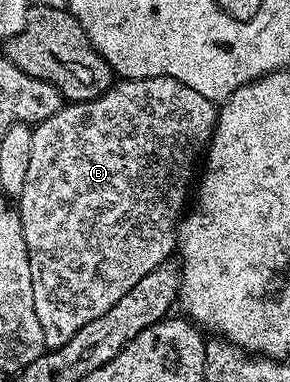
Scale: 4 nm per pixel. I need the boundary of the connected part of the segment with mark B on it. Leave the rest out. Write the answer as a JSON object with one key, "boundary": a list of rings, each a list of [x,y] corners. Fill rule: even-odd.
{"boundary":[[[144,77],[143,79],[122,79],[115,82],[113,87],[109,87],[104,94],[92,101],[84,101],[83,103],[67,102],[55,115],[48,117],[44,122],[37,124],[33,128],[32,157],[28,161],[28,173],[24,176],[24,189],[21,195],[17,196],[16,206],[18,208],[18,216],[22,222],[24,241],[28,245],[28,261],[32,269],[32,301],[36,305],[36,317],[40,317],[40,329],[44,329],[44,341],[47,348],[53,349],[64,345],[74,336],[76,329],[84,329],[84,325],[88,325],[88,321],[96,321],[96,317],[100,317],[100,313],[108,313],[108,309],[112,309],[112,305],[116,305],[116,301],[120,301],[120,297],[124,297],[124,293],[128,293],[128,289],[132,289],[132,285],[136,285],[136,281],[140,281],[140,277],[152,273],[152,269],[156,269],[160,264],[167,262],[175,254],[178,224],[187,210],[188,200],[192,195],[192,184],[196,179],[196,171],[194,175],[194,162],[197,159],[199,162],[203,158],[206,148],[210,146],[210,139],[214,135],[214,126],[216,124],[218,124],[218,107],[208,97],[196,93],[196,89],[192,89],[188,85],[181,83],[179,79],[173,79],[172,77]]]}

